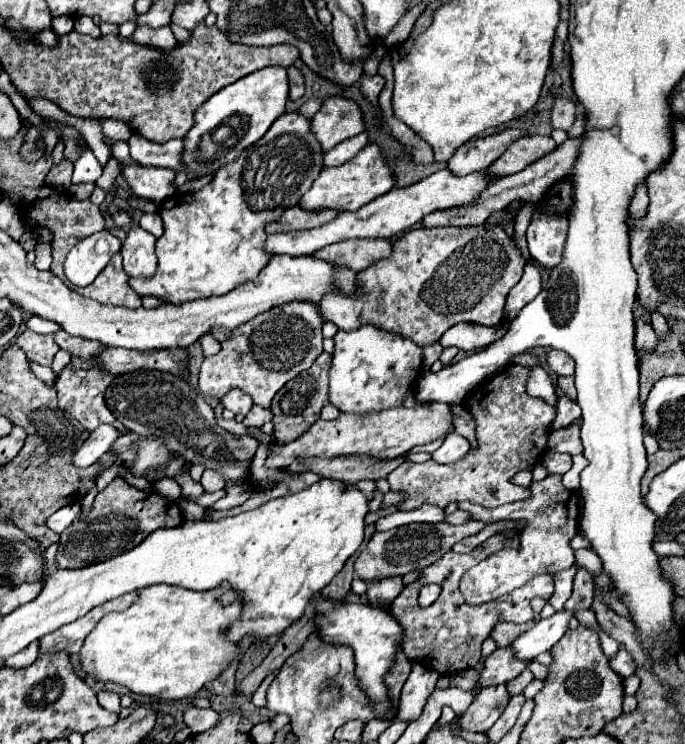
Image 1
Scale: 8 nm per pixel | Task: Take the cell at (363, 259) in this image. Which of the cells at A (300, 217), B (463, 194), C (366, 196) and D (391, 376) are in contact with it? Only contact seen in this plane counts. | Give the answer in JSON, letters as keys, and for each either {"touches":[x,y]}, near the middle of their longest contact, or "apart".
{"A":"apart","B":{"touches":[350,239]},"C":"apart","D":"apart"}

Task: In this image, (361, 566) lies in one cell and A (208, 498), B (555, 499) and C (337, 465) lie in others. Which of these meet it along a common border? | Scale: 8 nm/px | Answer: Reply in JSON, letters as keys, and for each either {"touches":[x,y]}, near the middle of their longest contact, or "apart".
{"A":"apart","B":{"touches":[478,520]},"C":"apart"}

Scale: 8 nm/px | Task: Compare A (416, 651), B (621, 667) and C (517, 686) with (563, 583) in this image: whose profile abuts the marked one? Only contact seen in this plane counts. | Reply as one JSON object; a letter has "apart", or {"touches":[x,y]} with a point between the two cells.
{"A":{"touches":[553,588]},"B":"apart","C":"apart"}

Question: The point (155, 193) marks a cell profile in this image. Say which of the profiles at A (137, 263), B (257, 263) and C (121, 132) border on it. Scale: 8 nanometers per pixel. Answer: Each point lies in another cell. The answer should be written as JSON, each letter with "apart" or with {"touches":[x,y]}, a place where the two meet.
{"A":"apart","B":{"touches":[167,197]},"C":"apart"}

